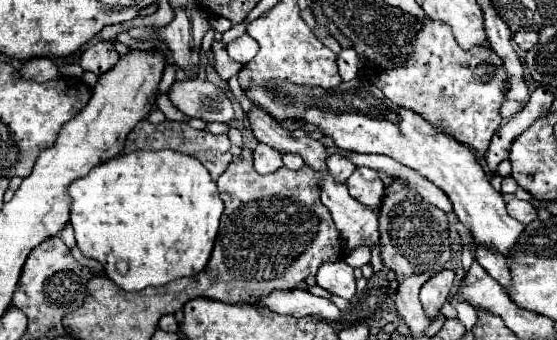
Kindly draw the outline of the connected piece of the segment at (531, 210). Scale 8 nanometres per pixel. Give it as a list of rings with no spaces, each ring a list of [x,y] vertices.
[[[519,199],[507,201],[507,213],[525,225],[537,219],[537,209],[529,201],[519,201]]]

